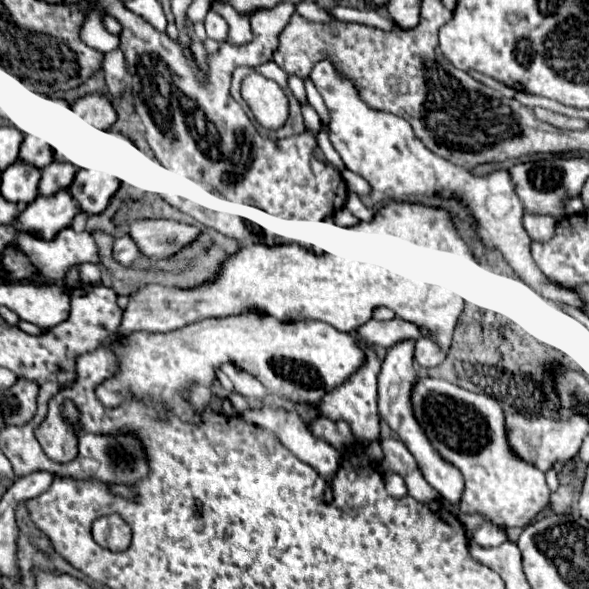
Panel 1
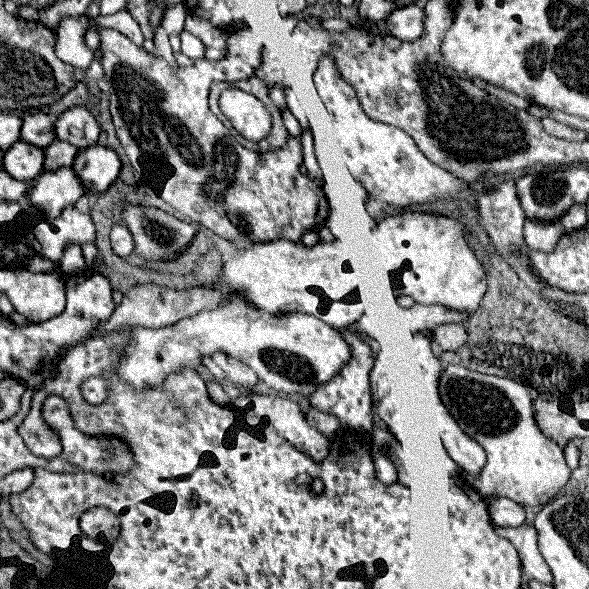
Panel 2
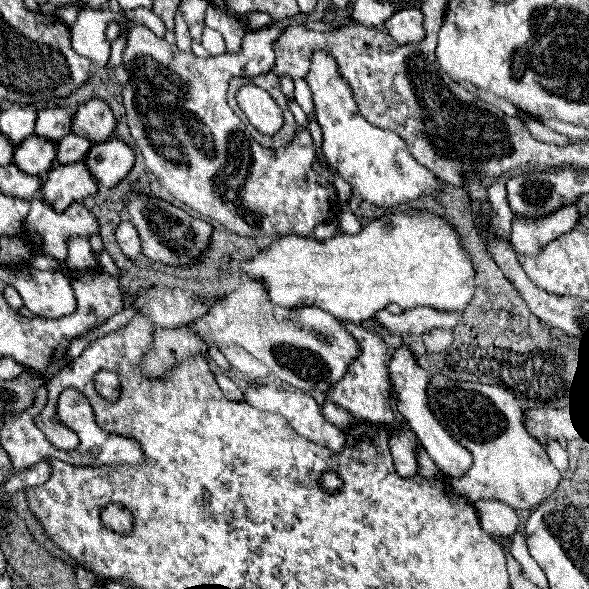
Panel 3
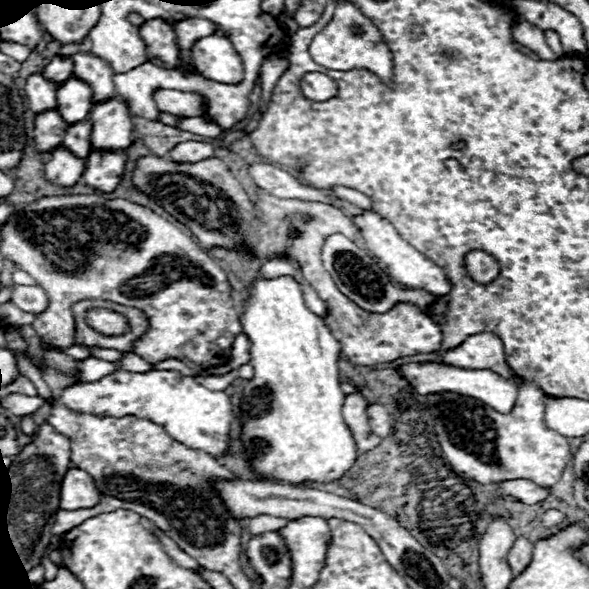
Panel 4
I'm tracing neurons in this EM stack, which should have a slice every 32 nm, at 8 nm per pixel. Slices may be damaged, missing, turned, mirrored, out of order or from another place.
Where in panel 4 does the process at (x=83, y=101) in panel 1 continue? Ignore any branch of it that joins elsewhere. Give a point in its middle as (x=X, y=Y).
(x=64, y=168)

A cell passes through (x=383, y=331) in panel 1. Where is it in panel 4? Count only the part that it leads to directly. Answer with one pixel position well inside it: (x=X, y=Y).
(x=355, y=406)

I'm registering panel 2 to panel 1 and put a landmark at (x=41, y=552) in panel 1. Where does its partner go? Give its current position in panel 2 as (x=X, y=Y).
(x=27, y=546)

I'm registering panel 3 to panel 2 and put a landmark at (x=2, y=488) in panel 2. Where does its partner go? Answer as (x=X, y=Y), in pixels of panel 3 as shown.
(x=22, y=482)

